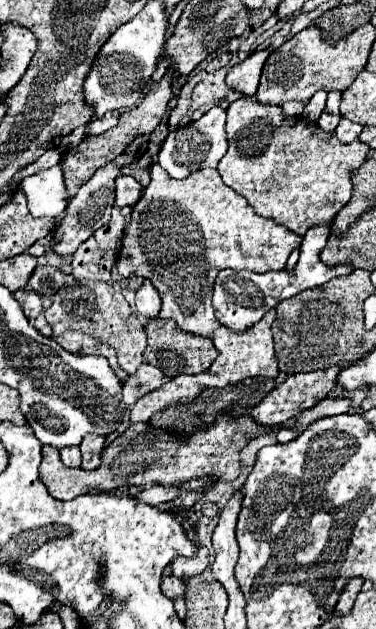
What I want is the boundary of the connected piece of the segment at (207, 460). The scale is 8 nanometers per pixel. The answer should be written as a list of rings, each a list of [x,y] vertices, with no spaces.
[[[219,414],[215,416],[213,424],[207,424],[201,430],[191,432],[191,436],[183,436],[175,430],[165,430],[165,428],[153,428],[151,422],[135,422],[131,424],[121,436],[117,436],[109,446],[103,448],[101,452],[101,466],[95,470],[83,470],[83,468],[67,468],[61,458],[59,458],[59,450],[51,448],[51,446],[43,446],[43,462],[39,466],[39,478],[43,480],[43,484],[47,486],[49,494],[57,500],[73,500],[81,494],[99,494],[99,492],[109,492],[109,490],[117,490],[121,486],[139,486],[139,488],[147,488],[153,484],[161,484],[161,486],[177,486],[181,488],[185,482],[189,480],[197,480],[197,478],[207,478],[209,484],[217,484],[217,482],[231,482],[239,476],[241,472],[241,464],[239,464],[239,450],[253,438],[265,436],[269,432],[275,432],[279,428],[287,428],[287,426],[263,426],[257,424],[257,420],[249,414],[243,414],[239,418],[233,418],[229,414]]]

